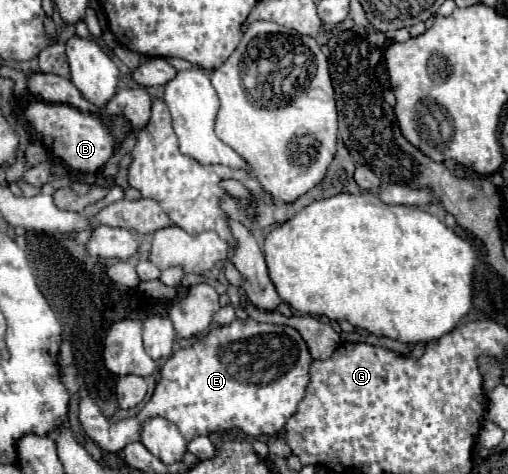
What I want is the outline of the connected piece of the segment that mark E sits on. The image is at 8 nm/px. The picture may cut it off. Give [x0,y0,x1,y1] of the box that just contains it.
[78,318,312,454]

